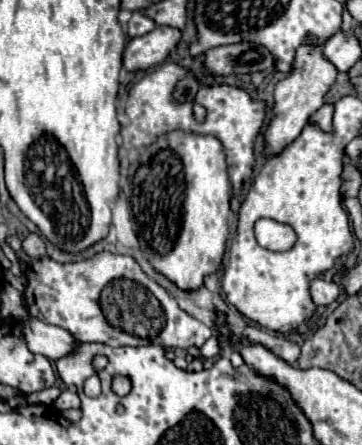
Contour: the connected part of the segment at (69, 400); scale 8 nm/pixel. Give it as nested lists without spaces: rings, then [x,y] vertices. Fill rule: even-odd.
[[[62,390],[62,394],[54,400],[54,406],[58,410],[68,410],[68,408],[80,408],[80,398],[78,394],[72,394],[68,390]]]

